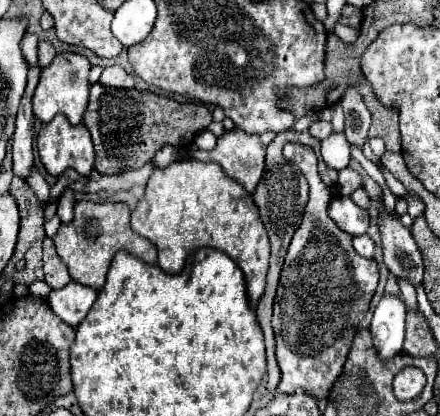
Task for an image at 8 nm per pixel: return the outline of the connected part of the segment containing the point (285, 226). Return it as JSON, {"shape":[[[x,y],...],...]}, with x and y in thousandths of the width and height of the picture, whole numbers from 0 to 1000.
{"shape":[[[650,313],[641,322],[627,322],[627,332],[609,346],[605,356],[605,418],[595,423],[591,442],[577,457],[577,486],[591,500],[591,519],[609,548],[614,563],[614,587],[618,587],[618,615],[614,615],[614,644],[609,644],[609,688],[600,712],[591,716],[586,736],[582,736],[582,760],[586,774],[595,784],[600,798],[600,817],[605,817],[605,856],[609,856],[609,933],[627,938],[632,918],[636,918],[636,885],[627,875],[627,856],[623,856],[623,798],[614,784],[614,764],[618,764],[618,731],[623,731],[623,707],[627,707],[627,688],[632,688],[632,663],[645,635],[645,615],[655,601],[655,587],[664,577],[668,553],[677,548],[677,538],[686,534],[686,514],[691,514],[691,495],[700,481],[700,452],[695,452],[695,433],[682,418],[682,409],[641,375],[641,356],[650,341],[691,341],[691,346],[709,346],[718,375],[727,375],[727,337],[714,332],[700,313],[691,317],[673,317],[673,313]]]}

